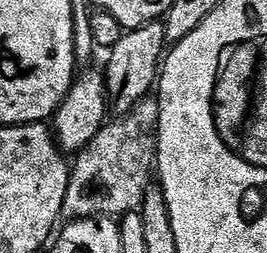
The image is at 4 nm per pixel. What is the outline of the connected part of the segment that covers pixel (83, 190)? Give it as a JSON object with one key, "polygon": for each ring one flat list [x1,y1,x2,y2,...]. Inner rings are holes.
{"polygon":[[158,99,143,100,130,114,114,122,104,124,93,142,86,144,82,152,74,157,69,190,63,203,64,221,94,216,119,218,142,205,143,193,152,183,153,169,157,164,157,144,152,137,159,126]]}

